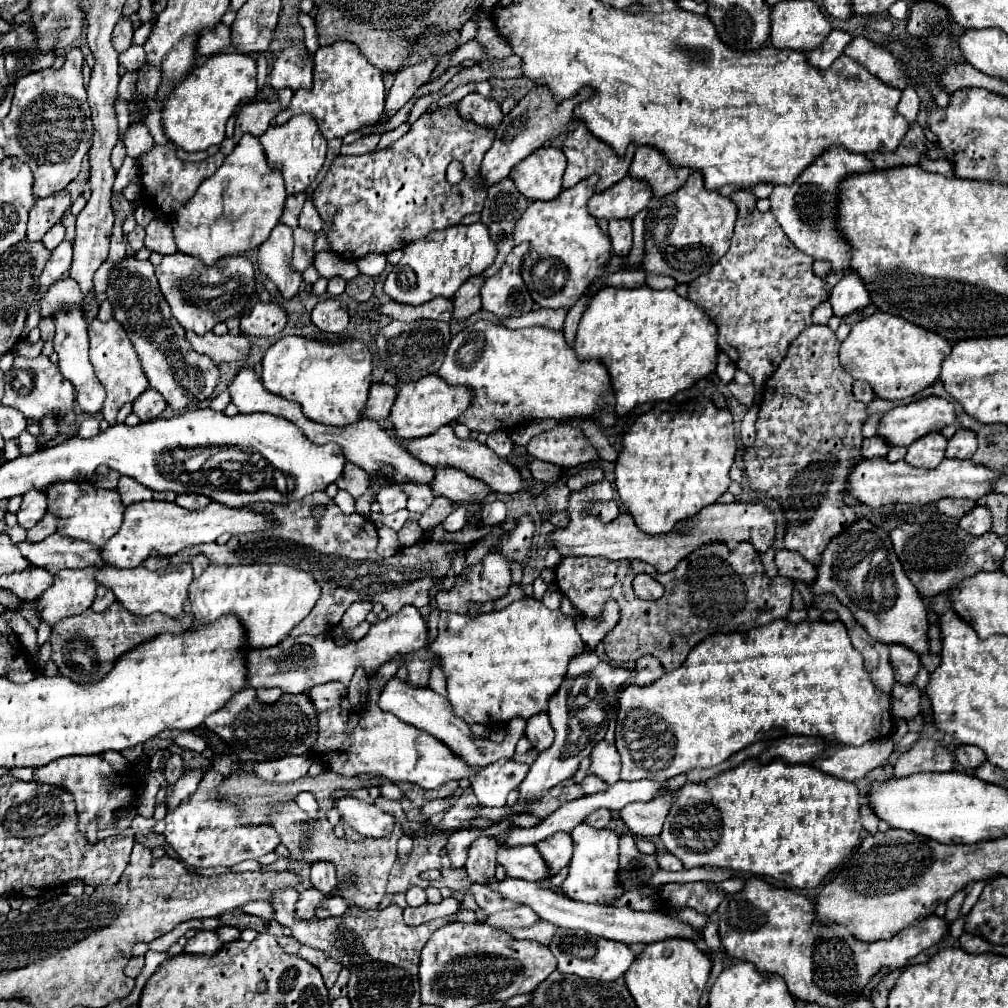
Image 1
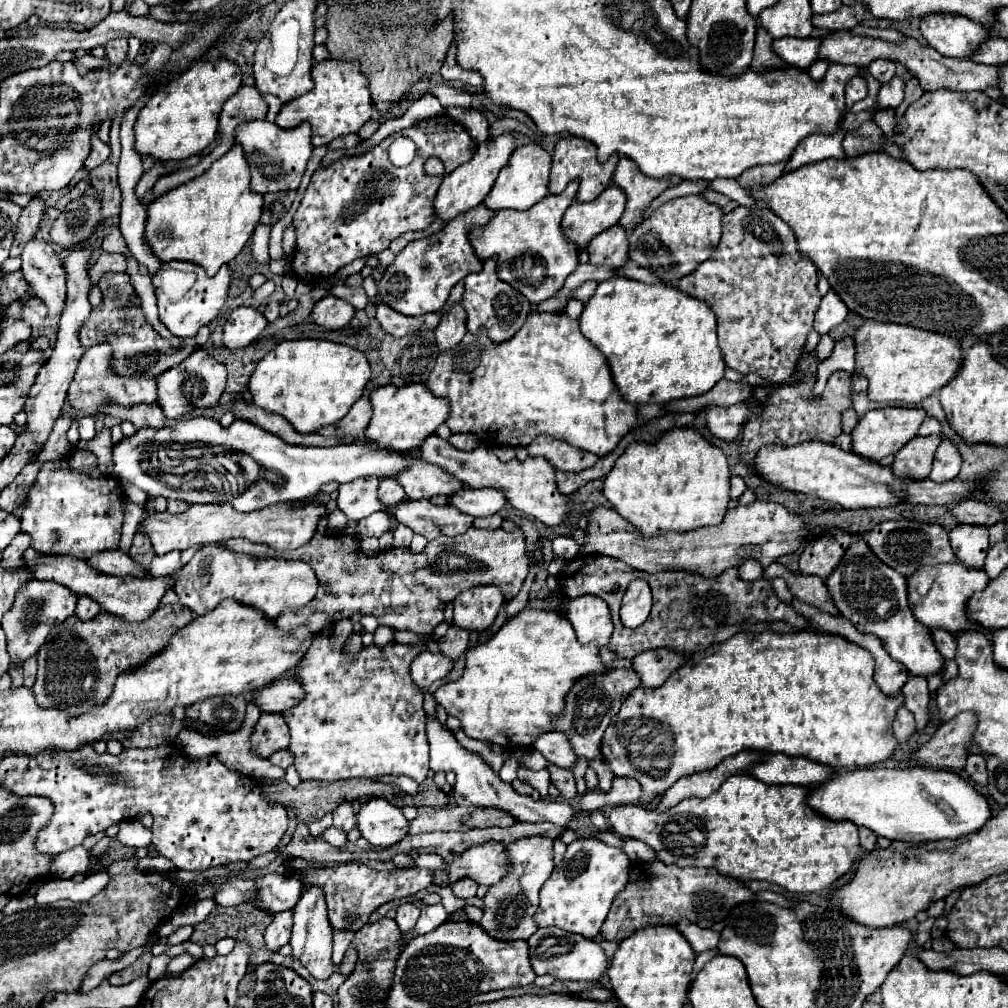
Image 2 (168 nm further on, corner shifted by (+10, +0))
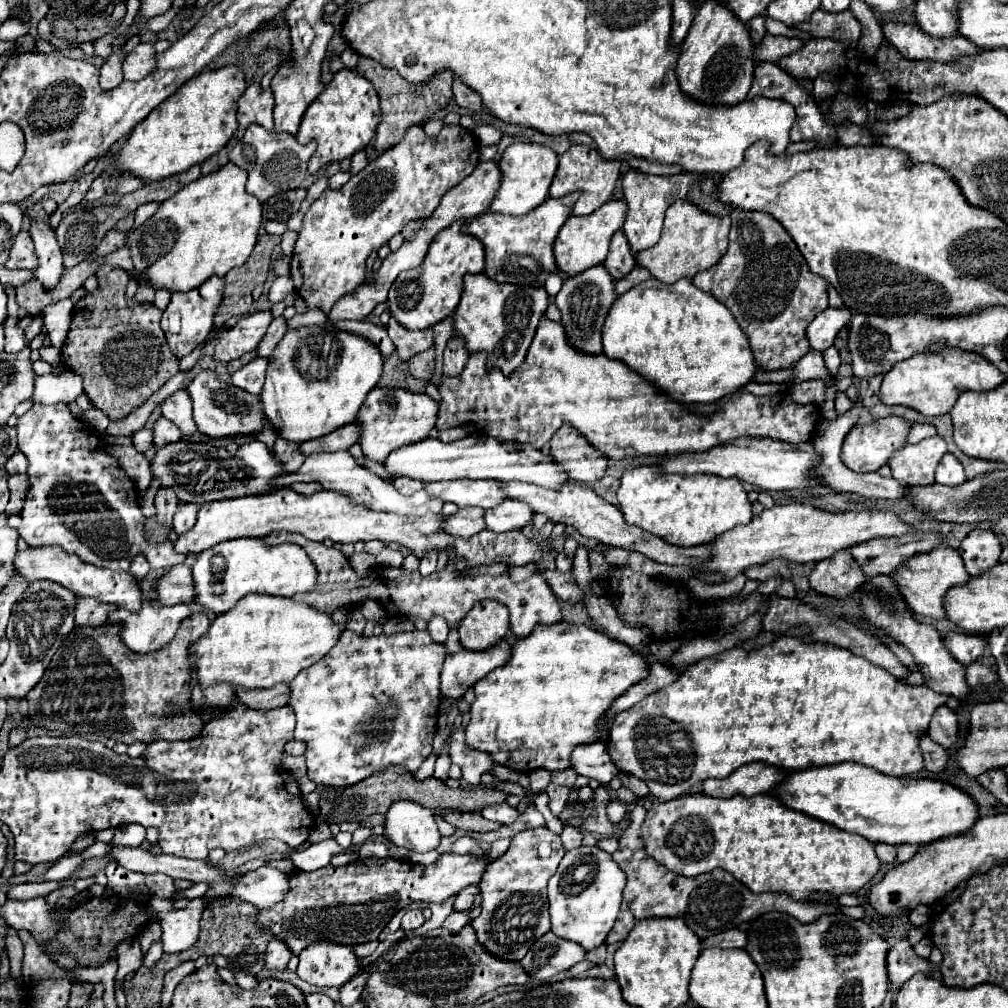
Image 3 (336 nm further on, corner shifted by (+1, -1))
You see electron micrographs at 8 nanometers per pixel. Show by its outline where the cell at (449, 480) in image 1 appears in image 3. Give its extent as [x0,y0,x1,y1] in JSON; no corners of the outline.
[485,499,533,531]

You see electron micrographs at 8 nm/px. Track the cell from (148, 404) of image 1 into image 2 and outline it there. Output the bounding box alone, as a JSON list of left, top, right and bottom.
[102,404,166,430]

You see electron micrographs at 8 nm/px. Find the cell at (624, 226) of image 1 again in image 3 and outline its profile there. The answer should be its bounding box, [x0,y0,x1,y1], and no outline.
[603,231,635,279]

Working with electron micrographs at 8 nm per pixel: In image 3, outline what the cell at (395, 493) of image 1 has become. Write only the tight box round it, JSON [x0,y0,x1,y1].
[393,477,423,495]

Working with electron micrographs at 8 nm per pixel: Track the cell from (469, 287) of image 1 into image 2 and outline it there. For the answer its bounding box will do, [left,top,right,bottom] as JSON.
[434,304,466,352]

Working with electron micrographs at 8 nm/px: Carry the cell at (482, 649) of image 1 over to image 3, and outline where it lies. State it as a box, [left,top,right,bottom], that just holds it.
[465,621,647,773]

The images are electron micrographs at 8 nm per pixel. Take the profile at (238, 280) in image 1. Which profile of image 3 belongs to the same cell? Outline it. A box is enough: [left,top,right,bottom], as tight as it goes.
[161,275,225,359]

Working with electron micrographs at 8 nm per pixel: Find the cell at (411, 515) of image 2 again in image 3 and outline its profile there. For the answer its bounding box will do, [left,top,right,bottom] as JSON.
[443,507,485,539]

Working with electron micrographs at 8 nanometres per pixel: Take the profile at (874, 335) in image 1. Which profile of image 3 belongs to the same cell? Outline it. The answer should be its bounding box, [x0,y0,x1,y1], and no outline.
[879,345,1005,415]

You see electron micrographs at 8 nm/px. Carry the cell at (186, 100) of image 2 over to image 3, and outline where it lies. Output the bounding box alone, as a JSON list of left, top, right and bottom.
[119,65,247,183]

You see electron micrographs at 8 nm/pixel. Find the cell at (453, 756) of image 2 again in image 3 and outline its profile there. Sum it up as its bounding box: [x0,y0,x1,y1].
[481,803,519,825]

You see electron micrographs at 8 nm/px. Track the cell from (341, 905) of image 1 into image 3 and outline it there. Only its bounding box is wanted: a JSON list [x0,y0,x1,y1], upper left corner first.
[233,867,289,909]

